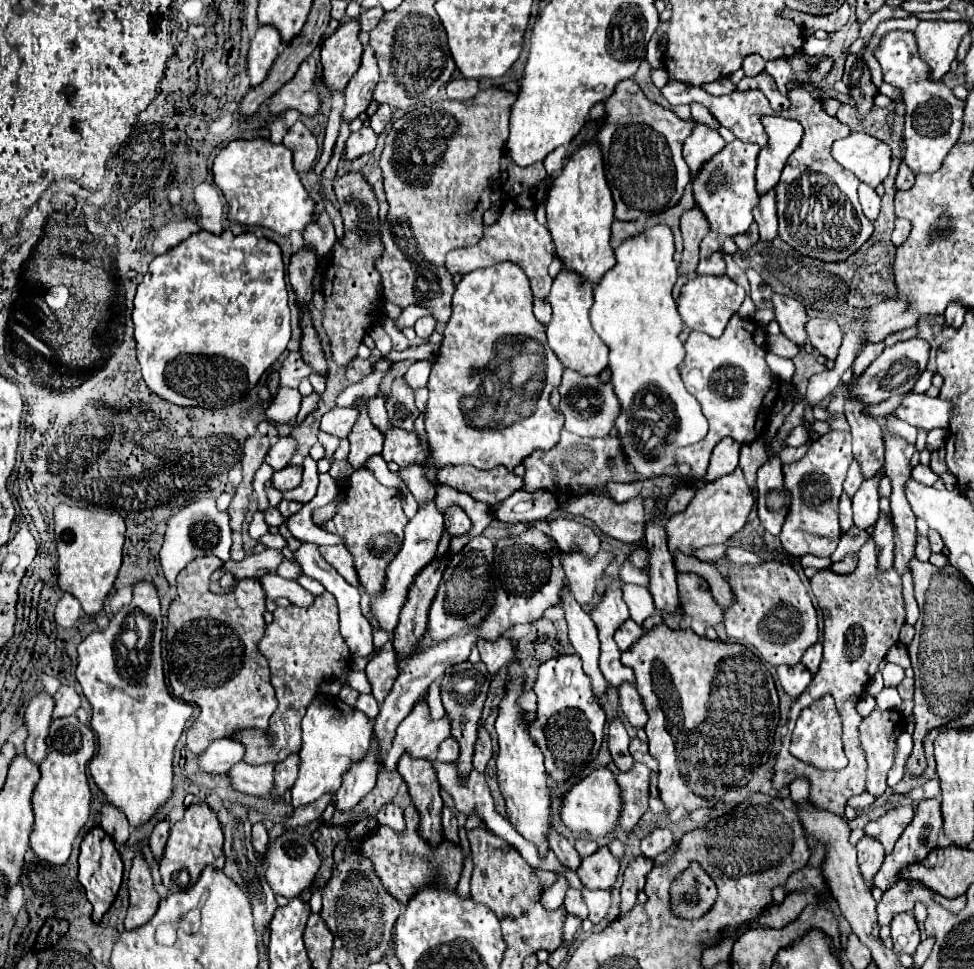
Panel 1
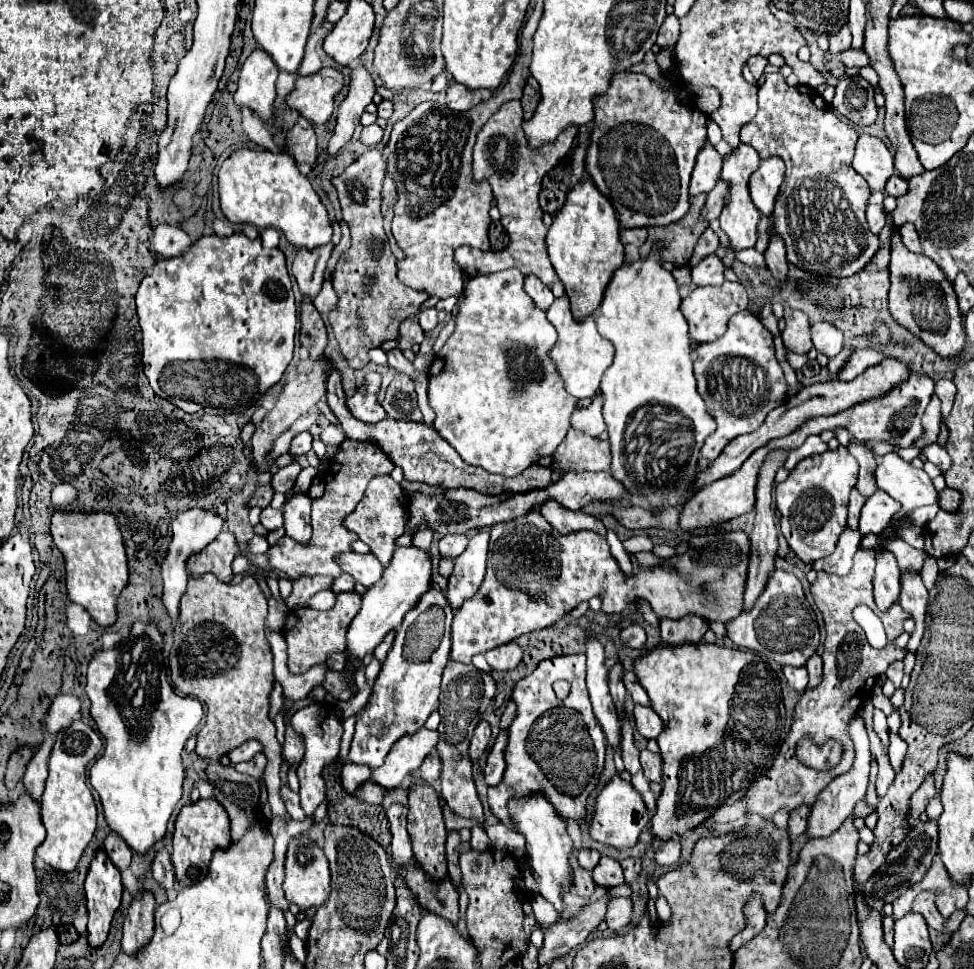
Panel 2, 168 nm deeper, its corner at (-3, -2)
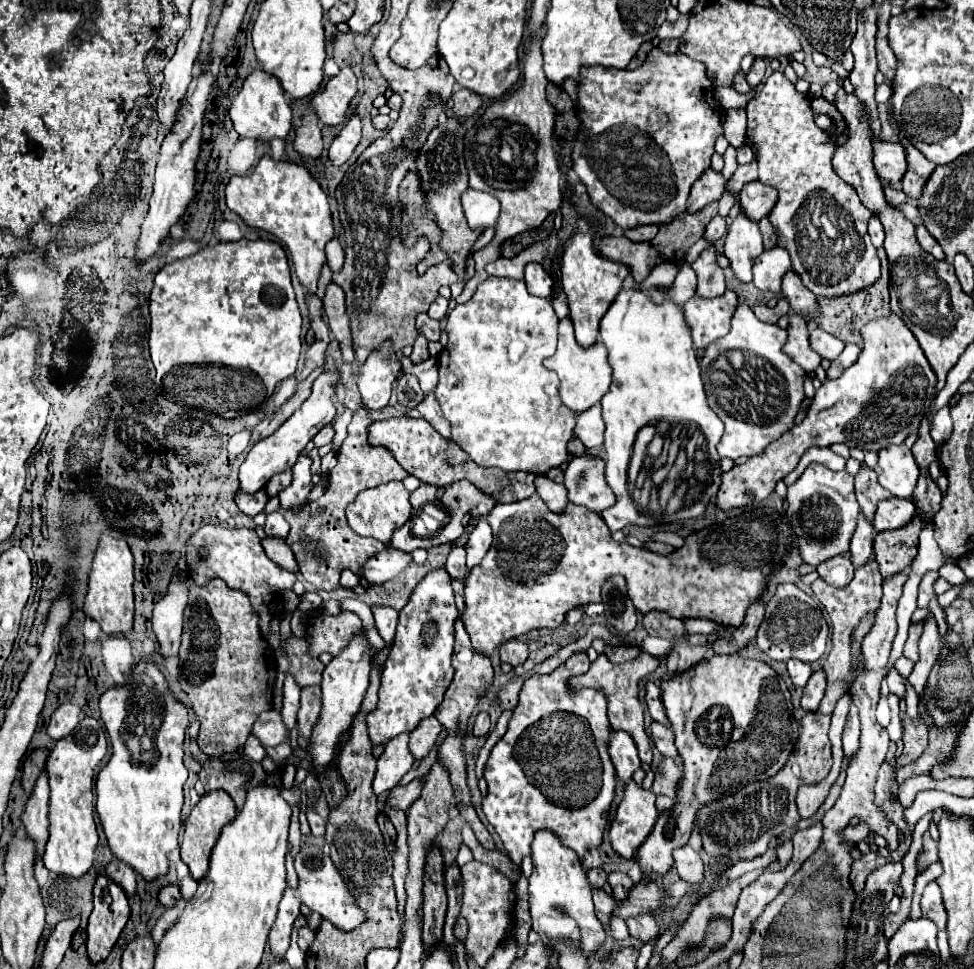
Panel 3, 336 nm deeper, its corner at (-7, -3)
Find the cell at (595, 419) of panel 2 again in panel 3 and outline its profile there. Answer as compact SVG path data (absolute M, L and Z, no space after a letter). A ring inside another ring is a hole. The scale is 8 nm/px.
M595 404L593 408L579 414L575 434L585 444L585 448L599 448L603 444L603 432L605 432L605 422L601 404Z

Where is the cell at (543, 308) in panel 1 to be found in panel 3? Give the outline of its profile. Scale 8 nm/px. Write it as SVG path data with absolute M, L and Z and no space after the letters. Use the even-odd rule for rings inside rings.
M527 264L527 268L525 268L525 284L527 284L527 290L533 296L539 296L539 298L551 298L553 296L555 282L543 270L541 264Z

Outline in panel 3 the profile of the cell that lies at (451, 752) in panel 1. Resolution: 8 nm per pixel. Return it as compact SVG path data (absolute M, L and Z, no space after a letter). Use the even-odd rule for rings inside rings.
M421 776L421 778L415 778L415 780L411 780L405 788L401 788L401 786L397 786L397 788L393 788L391 790L391 796L389 796L389 802L387 804L391 804L391 806L395 806L395 808L409 808L417 798L419 798L419 792L423 790L423 778L425 776Z

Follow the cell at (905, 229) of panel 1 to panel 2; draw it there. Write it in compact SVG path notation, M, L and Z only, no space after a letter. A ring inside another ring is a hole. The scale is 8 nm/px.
M905 223L899 227L899 233L901 233L901 239L905 243L905 247L913 253L921 253L921 241L919 241L919 235L913 227L913 223Z

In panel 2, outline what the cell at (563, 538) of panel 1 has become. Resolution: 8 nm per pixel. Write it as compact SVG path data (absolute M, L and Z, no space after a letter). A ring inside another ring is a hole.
M547 499L541 503L541 515L561 533L589 529L599 535L605 535L605 525L599 519L595 519L593 515L585 515L583 511L571 511L557 503L555 499Z

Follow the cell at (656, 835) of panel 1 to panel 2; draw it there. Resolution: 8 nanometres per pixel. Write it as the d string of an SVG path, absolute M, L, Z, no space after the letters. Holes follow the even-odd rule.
M669 839L669 841L663 841L663 843L659 843L655 847L655 859L663 867L677 865L679 857L681 857L681 843L679 843L679 839Z

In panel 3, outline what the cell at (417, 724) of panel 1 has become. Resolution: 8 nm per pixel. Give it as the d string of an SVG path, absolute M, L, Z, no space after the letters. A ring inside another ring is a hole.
M399 734L391 738L377 760L377 774L373 780L375 794L395 788L399 780L413 768L413 764L415 756L409 750L409 734Z

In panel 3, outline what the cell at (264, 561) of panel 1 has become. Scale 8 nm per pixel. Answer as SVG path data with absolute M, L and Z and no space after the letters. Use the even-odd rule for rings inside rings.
M359 410L353 414L353 420L349 424L349 434L339 450L337 466L329 474L331 478L325 488L325 494L309 502L301 514L295 516L287 512L285 516L291 526L291 532L285 538L285 542L293 548L303 578L309 584L317 586L319 590L327 590L327 592L333 590L339 584L339 576L343 570L351 570L357 576L361 576L363 564L369 560L369 556L385 548L385 544L379 544L379 540L359 536L355 530L351 530L345 518L347 504L353 502L357 494L367 488L375 488L391 480L403 480L407 476L407 472L395 462L395 458L385 448L371 448L371 444L367 444L367 424L371 424L367 410ZM305 542L317 542L317 552L311 554Z

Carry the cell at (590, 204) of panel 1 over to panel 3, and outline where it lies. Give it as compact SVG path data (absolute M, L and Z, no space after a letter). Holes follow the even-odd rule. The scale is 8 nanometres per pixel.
M595 230L577 232L567 240L565 250L561 254L561 288L567 296L567 304L571 310L569 316L575 326L575 338L581 346L591 346L597 342L599 320L619 294L623 278L629 272L625 264L603 258L595 248L595 238Z

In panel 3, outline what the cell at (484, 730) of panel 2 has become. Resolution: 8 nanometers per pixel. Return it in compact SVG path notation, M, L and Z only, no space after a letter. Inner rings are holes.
M481 712L477 718L475 718L475 726L473 726L473 736L479 738L479 736L487 736L491 730L491 722L489 722L489 714L487 712Z

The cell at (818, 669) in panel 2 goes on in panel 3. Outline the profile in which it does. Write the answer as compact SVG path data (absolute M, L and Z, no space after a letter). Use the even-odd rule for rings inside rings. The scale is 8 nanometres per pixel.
M823 670L813 672L807 686L803 688L803 698L801 698L803 710L815 710L819 706L819 702L823 698L823 692L825 692L825 684L827 684L825 672Z

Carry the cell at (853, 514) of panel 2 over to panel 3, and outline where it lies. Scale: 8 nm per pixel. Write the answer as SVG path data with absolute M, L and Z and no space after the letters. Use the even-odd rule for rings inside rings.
M863 514L857 518L857 528L851 540L851 560L855 566L865 564L873 556L873 528L871 522L863 518Z

